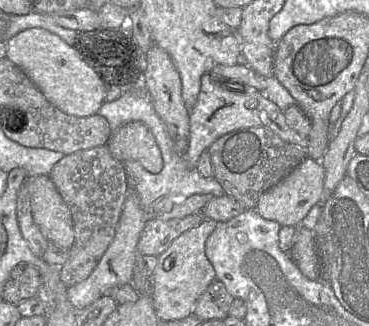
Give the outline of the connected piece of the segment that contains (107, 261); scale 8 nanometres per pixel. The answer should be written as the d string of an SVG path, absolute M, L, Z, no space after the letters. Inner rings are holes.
M128 186L128 194L125 199L122 214L117 224L116 233L110 246L104 253L100 262L84 281L68 287L67 295L76 310L81 310L102 296L108 294L108 291L115 286L131 283L133 270L137 261L137 246L141 232L148 221L148 217L144 212L139 197L134 190Z

